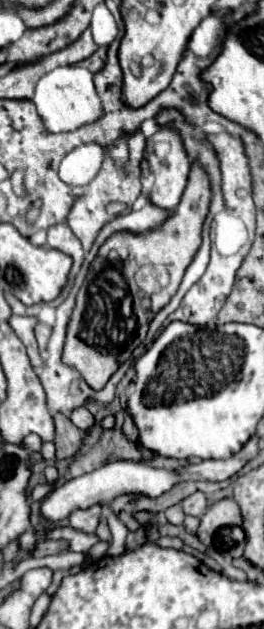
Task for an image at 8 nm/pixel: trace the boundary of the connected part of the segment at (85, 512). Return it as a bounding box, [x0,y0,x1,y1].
[69,505,101,533]

